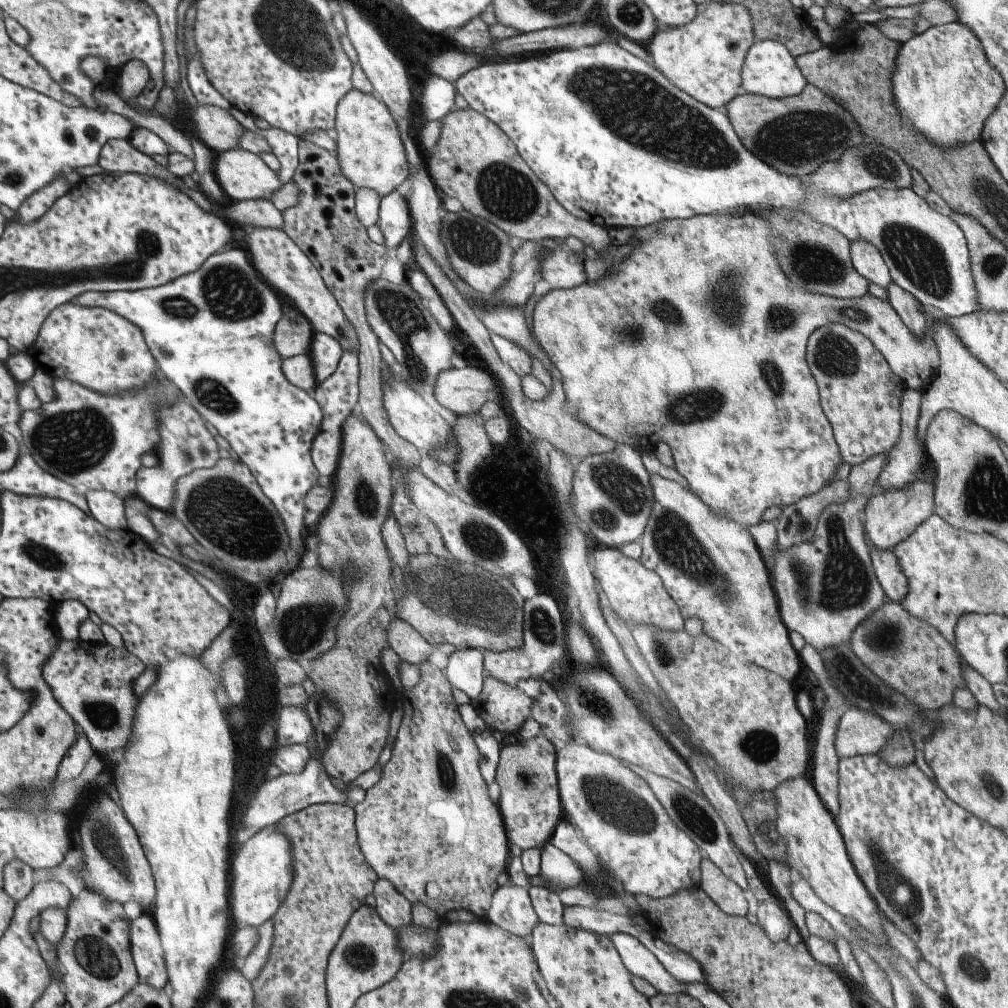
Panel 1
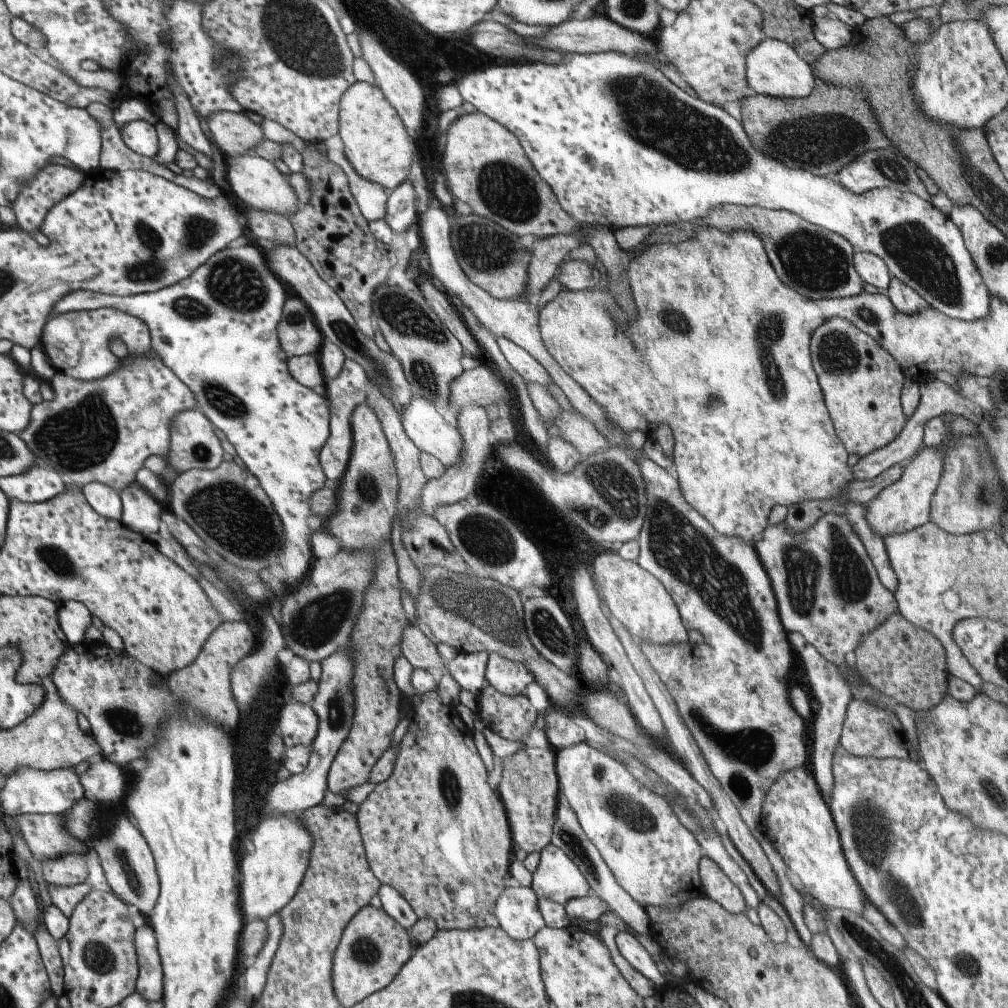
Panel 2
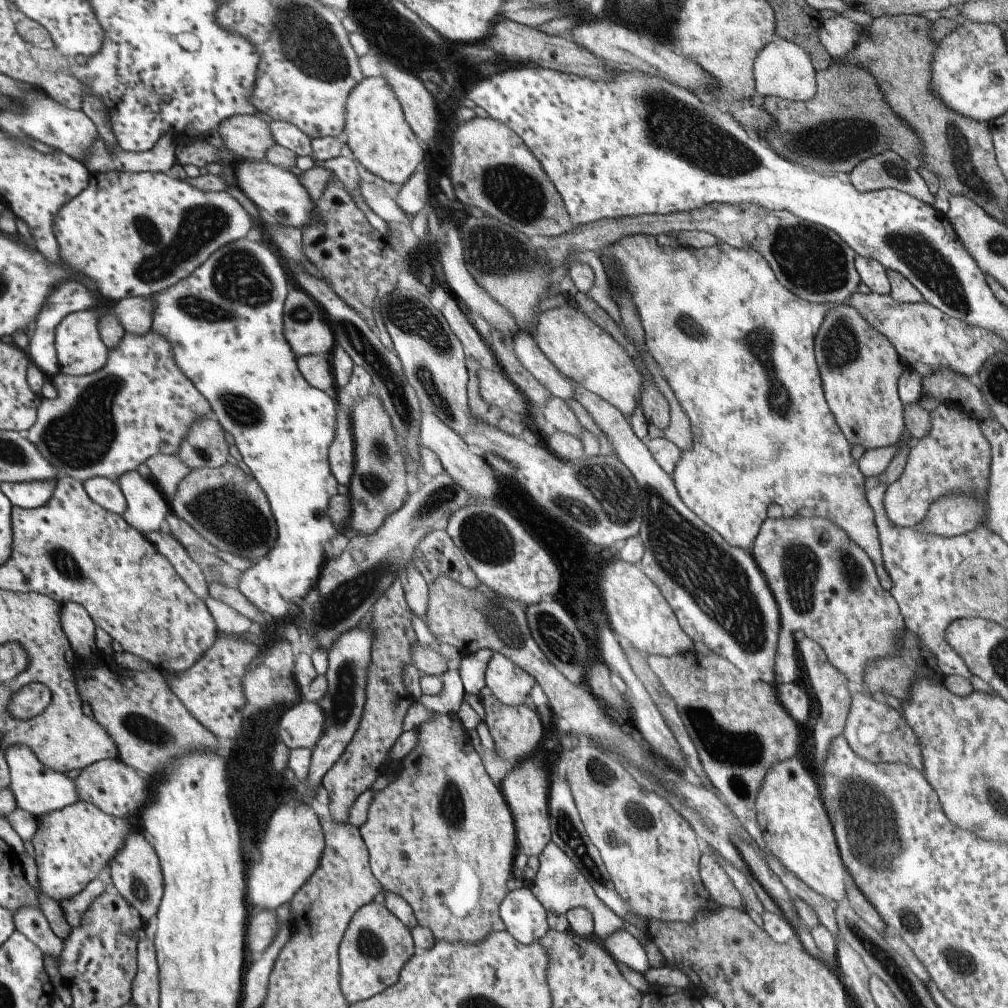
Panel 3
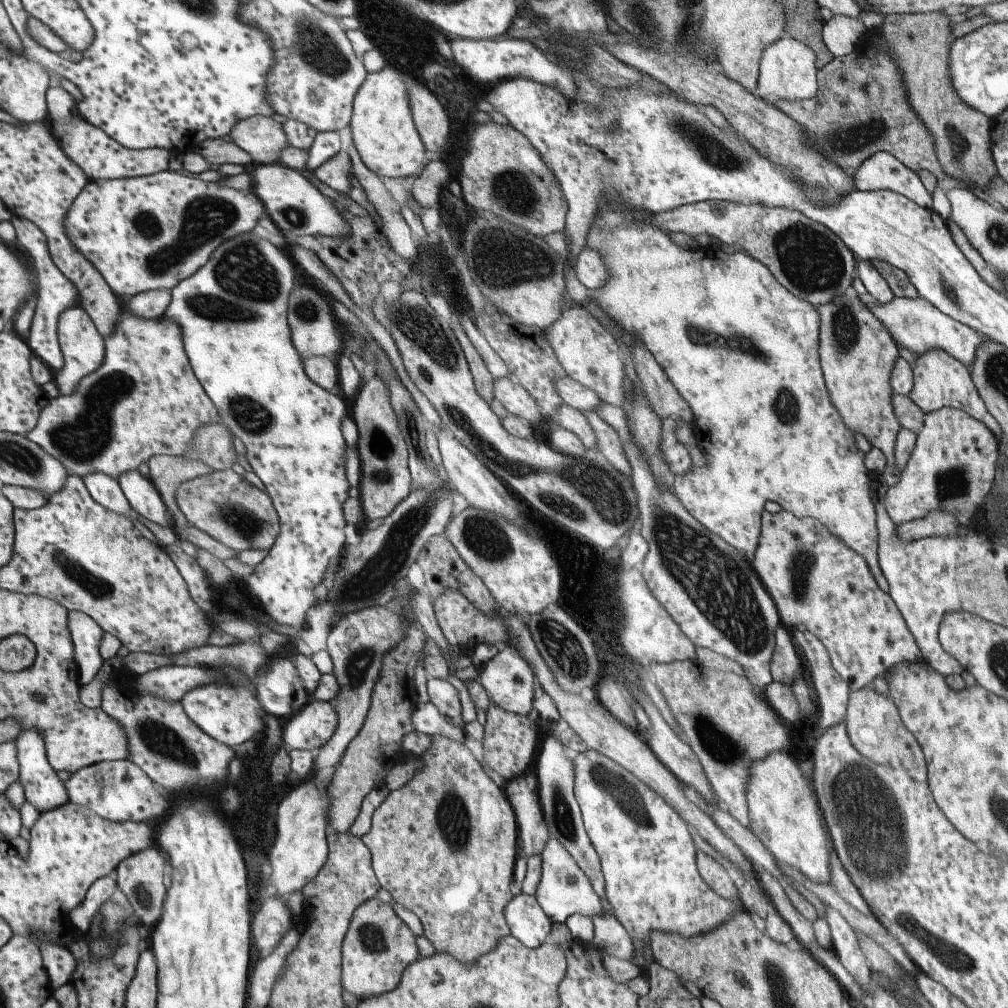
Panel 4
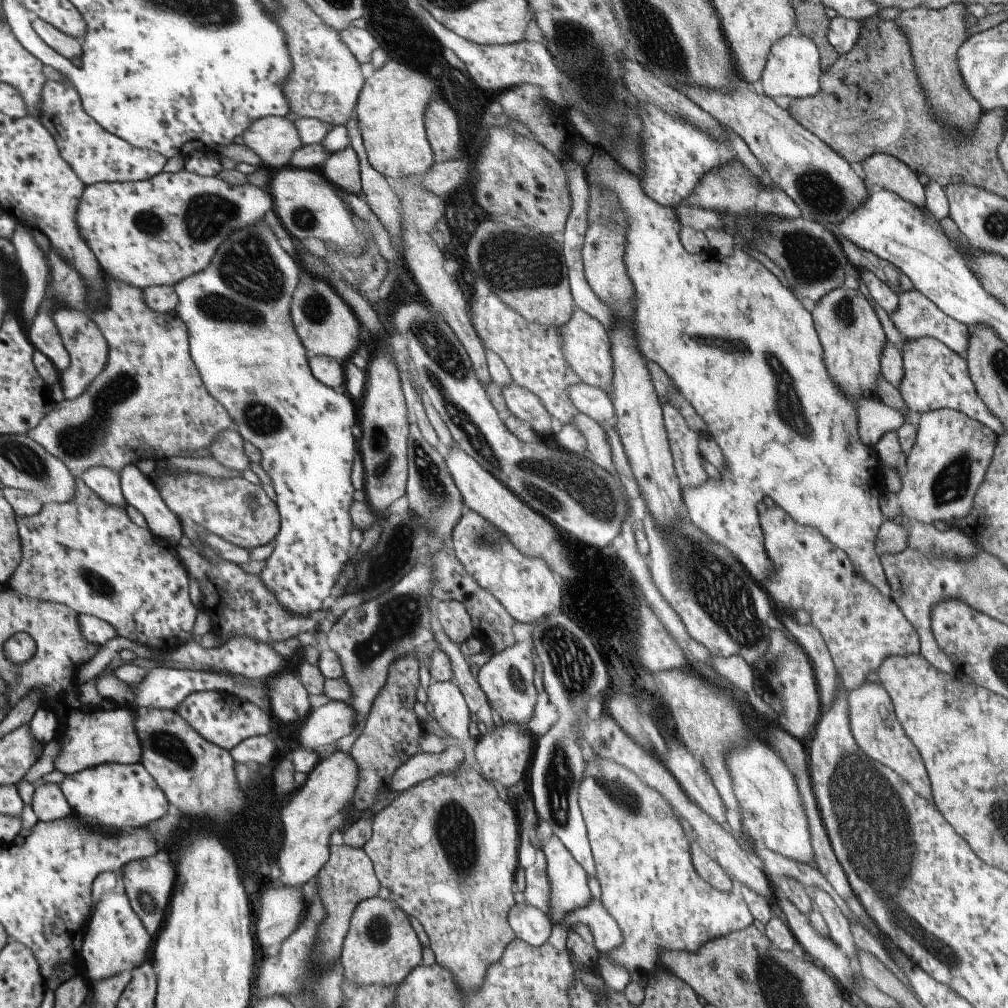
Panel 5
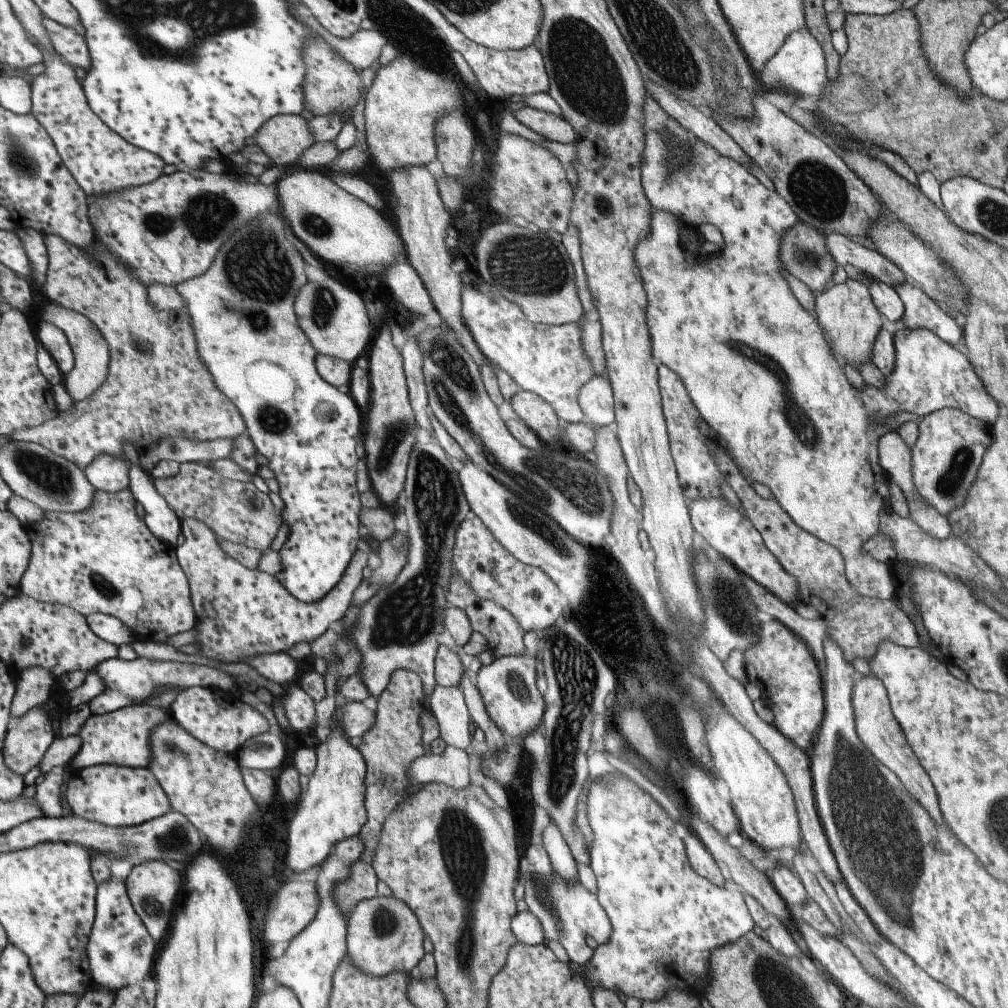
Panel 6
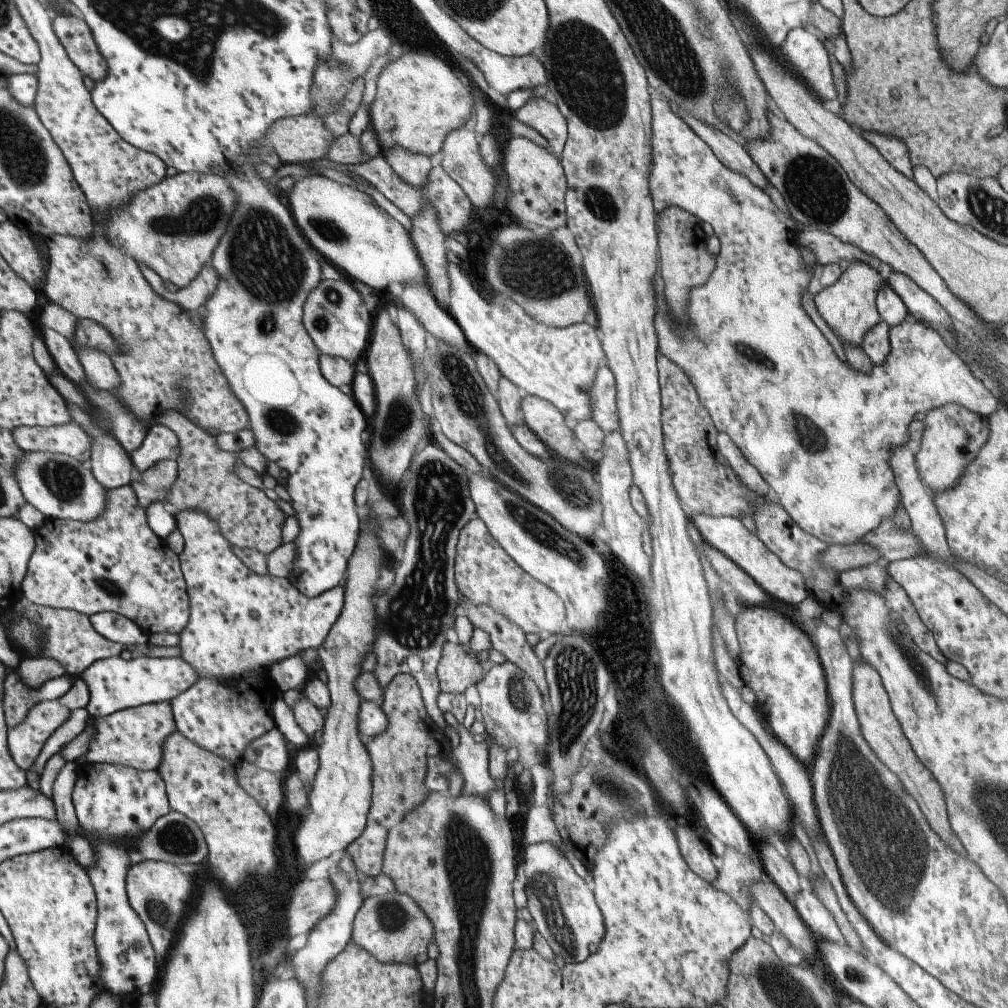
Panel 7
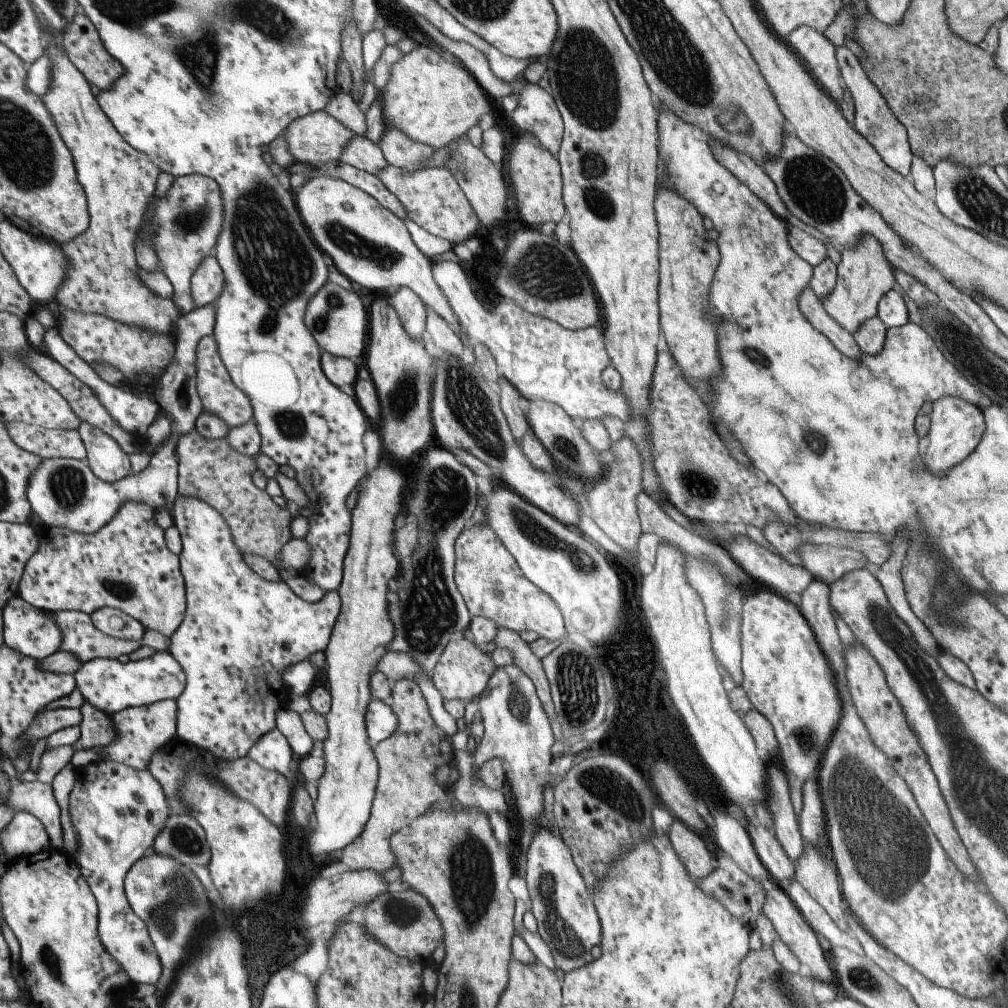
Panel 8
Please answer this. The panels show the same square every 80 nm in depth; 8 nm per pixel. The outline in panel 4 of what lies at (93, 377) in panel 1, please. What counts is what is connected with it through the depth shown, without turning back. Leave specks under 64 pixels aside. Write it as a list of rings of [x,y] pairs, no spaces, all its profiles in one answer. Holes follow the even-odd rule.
[[[153,289],[132,297],[125,307],[128,311],[146,319],[164,317],[173,295],[168,289]],[[75,305],[63,311],[58,322],[58,339],[65,355],[65,366],[55,375],[55,384],[61,395],[72,395],[81,381],[98,371],[105,362],[107,342],[93,322],[92,316],[81,306]]]

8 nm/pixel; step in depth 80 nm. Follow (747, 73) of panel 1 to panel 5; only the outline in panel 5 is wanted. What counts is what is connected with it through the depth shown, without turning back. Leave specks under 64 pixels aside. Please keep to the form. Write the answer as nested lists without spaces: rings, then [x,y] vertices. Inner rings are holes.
[[[786,35],[777,40],[767,54],[767,60],[763,66],[760,79],[763,86],[763,94],[769,98],[773,96],[790,96],[795,99],[812,97],[819,92],[819,76],[821,75],[819,64],[819,51],[813,42],[801,35]]]

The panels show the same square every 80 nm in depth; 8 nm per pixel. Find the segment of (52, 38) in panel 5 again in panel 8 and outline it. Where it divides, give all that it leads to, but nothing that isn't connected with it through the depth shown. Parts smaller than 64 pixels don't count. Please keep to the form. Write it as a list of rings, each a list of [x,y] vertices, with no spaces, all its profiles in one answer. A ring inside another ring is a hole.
[[[81,11],[74,18],[74,21],[66,27],[61,44],[63,44],[64,50],[68,53],[68,57],[73,61],[73,64],[101,92],[111,90],[125,72],[124,66],[108,52],[95,23]]]

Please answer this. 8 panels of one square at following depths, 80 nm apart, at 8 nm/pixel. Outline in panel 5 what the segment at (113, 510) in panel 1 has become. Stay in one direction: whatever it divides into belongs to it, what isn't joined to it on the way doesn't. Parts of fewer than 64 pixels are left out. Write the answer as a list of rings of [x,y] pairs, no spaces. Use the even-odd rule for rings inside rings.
[[[94,467],[85,472],[82,480],[108,503],[124,507],[128,505],[122,490],[121,476],[115,470],[108,467]]]

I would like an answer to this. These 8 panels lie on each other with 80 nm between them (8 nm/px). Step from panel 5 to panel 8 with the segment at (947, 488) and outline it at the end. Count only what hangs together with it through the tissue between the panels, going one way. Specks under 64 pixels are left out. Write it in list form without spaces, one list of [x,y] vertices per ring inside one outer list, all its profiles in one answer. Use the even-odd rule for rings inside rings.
[[[941,395],[932,401],[929,416],[929,428],[921,443],[921,464],[930,473],[941,476],[947,469],[960,463],[977,446],[983,434],[984,418],[978,406],[949,395]]]

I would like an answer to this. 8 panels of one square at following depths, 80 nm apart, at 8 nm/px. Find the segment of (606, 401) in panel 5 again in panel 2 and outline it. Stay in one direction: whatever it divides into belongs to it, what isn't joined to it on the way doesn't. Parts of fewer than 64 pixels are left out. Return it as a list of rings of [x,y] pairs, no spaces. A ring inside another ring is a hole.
[[[503,337],[495,340],[505,360],[523,381],[539,383],[544,388],[554,384],[549,373],[524,348]]]

